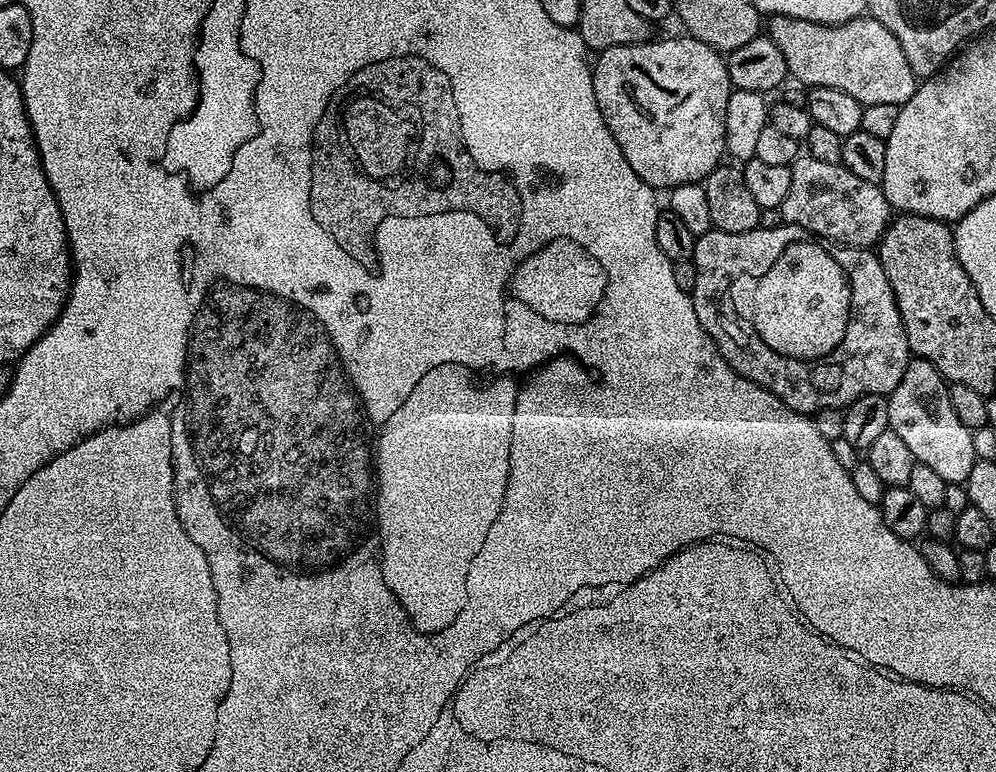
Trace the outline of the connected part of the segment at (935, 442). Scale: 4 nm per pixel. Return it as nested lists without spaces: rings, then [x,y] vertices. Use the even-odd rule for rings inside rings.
[[[919,358],[909,359],[902,382],[888,396],[888,427],[914,454],[917,464],[931,466],[948,484],[964,484],[977,458],[972,431],[954,414],[948,393],[950,384],[934,365]]]

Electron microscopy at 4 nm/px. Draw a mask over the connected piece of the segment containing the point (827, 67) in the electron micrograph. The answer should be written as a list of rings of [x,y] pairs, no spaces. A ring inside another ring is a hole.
[[[871,15],[856,16],[844,24],[819,24],[802,18],[774,16],[767,21],[766,32],[774,46],[782,50],[789,77],[808,88],[834,86],[858,98],[862,105],[878,102],[902,105],[916,89],[918,78],[914,70],[910,70],[898,38]]]

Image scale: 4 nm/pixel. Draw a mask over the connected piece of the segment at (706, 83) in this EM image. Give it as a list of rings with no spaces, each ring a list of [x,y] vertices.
[[[679,34],[673,40],[659,40],[653,38],[644,44],[631,44],[630,46],[610,46],[605,52],[599,53],[591,65],[594,94],[598,98],[598,106],[602,110],[602,118],[606,126],[610,126],[610,134],[614,134],[614,142],[626,154],[626,162],[630,162],[634,174],[642,178],[649,186],[657,190],[671,190],[683,184],[699,184],[711,174],[712,171],[725,159],[726,149],[726,102],[734,91],[728,77],[728,65],[721,53],[714,51],[706,42],[695,40],[687,34]]]

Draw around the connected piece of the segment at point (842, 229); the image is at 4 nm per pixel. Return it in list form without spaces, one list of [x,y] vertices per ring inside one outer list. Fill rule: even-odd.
[[[807,154],[797,156],[790,167],[790,194],[786,194],[779,206],[785,225],[849,248],[871,249],[879,245],[890,223],[890,205],[880,184],[871,184],[858,178],[858,174],[850,174],[843,164],[818,162],[818,158]]]

